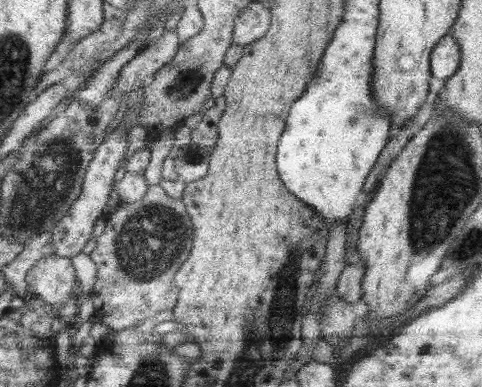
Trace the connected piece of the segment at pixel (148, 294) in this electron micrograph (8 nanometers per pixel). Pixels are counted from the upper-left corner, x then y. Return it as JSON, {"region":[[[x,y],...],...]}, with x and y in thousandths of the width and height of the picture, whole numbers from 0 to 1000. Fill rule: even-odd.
{"region":[[[332,473],[311,481],[307,504],[282,525],[251,522],[239,550],[220,563],[222,587],[201,618],[191,664],[205,693],[205,718],[191,757],[207,829],[228,850],[261,850],[288,840],[305,819],[344,801],[363,801],[371,791],[378,752],[363,734],[382,674],[400,633],[402,587],[390,556],[382,517],[357,509]]]}

